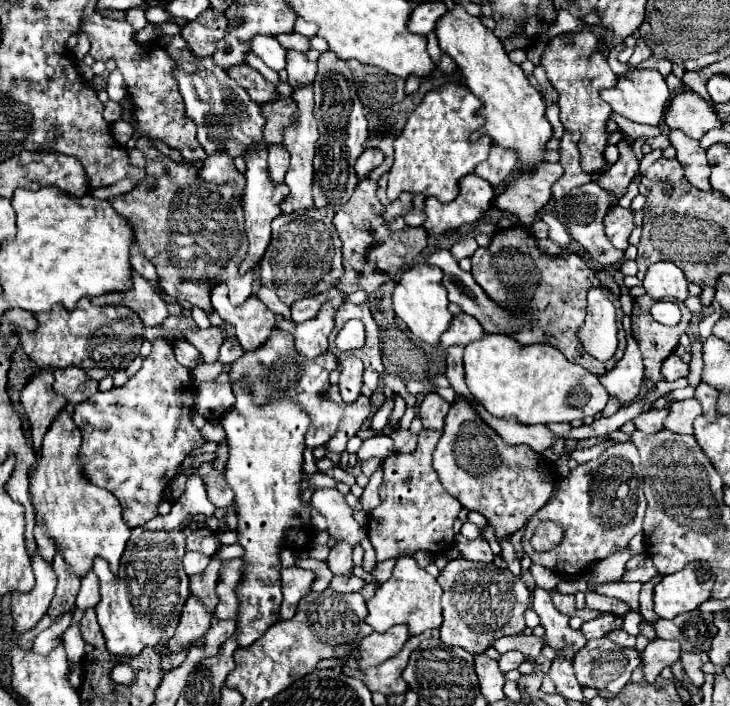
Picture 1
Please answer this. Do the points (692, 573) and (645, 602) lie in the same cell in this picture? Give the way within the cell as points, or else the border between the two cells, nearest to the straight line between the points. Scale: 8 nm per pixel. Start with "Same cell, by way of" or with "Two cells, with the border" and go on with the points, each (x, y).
Two cells, with the border (660, 619), (660, 616), (654, 611), (654, 589), (655, 586), (657, 586), (657, 584), (662, 580), (662, 576)

